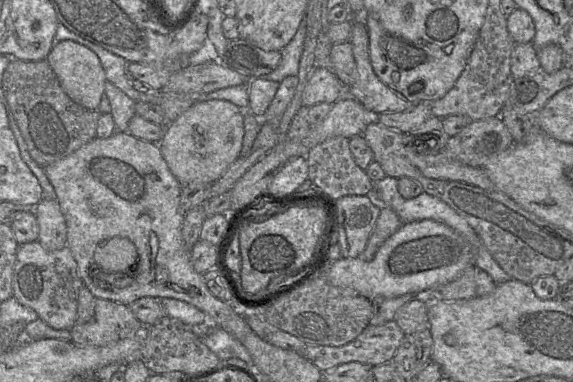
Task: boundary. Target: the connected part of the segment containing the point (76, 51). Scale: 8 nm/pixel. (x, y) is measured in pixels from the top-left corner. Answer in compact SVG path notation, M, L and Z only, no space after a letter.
M64 40L53 46L46 61L57 76L65 93L78 105L97 110L105 94L107 82L105 71L98 56L85 46L71 40Z

